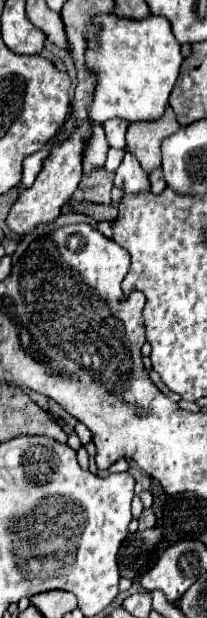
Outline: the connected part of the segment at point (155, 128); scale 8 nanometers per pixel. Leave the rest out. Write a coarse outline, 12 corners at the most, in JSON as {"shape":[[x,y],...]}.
{"shape":[[173,109],[153,123],[131,123],[127,149],[149,173],[161,141],[179,129]]}

